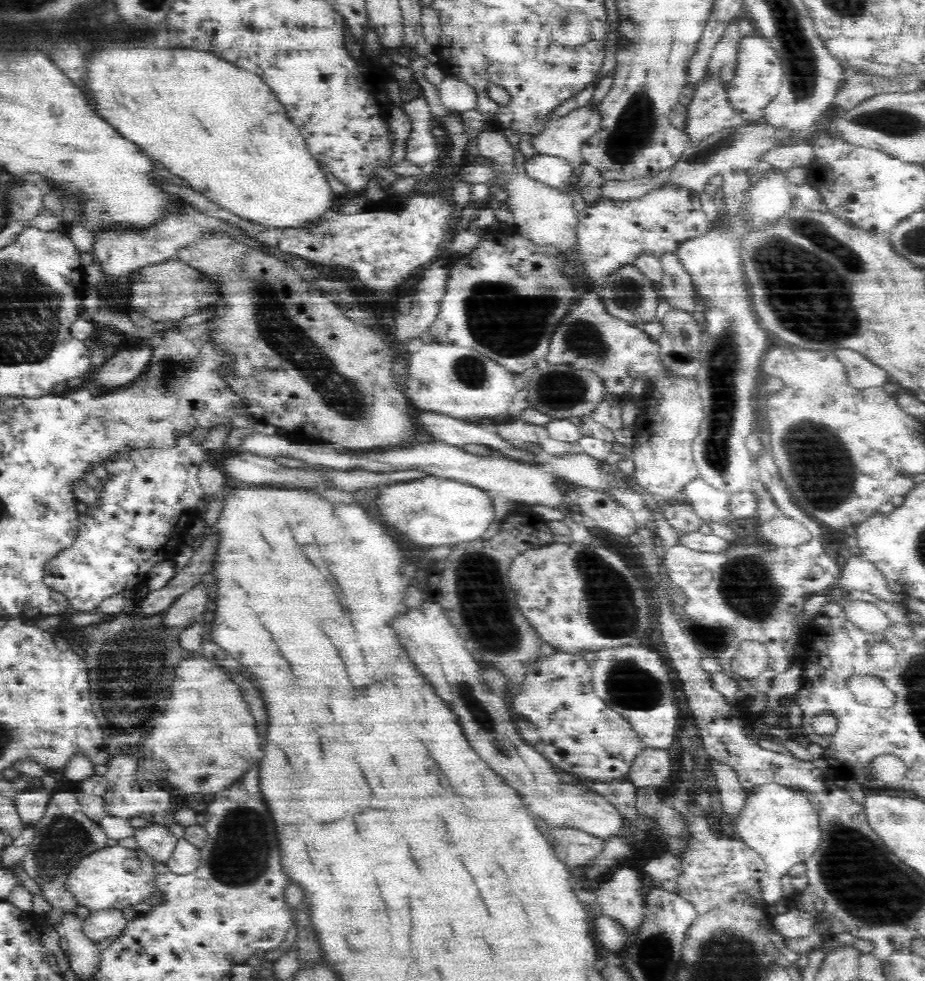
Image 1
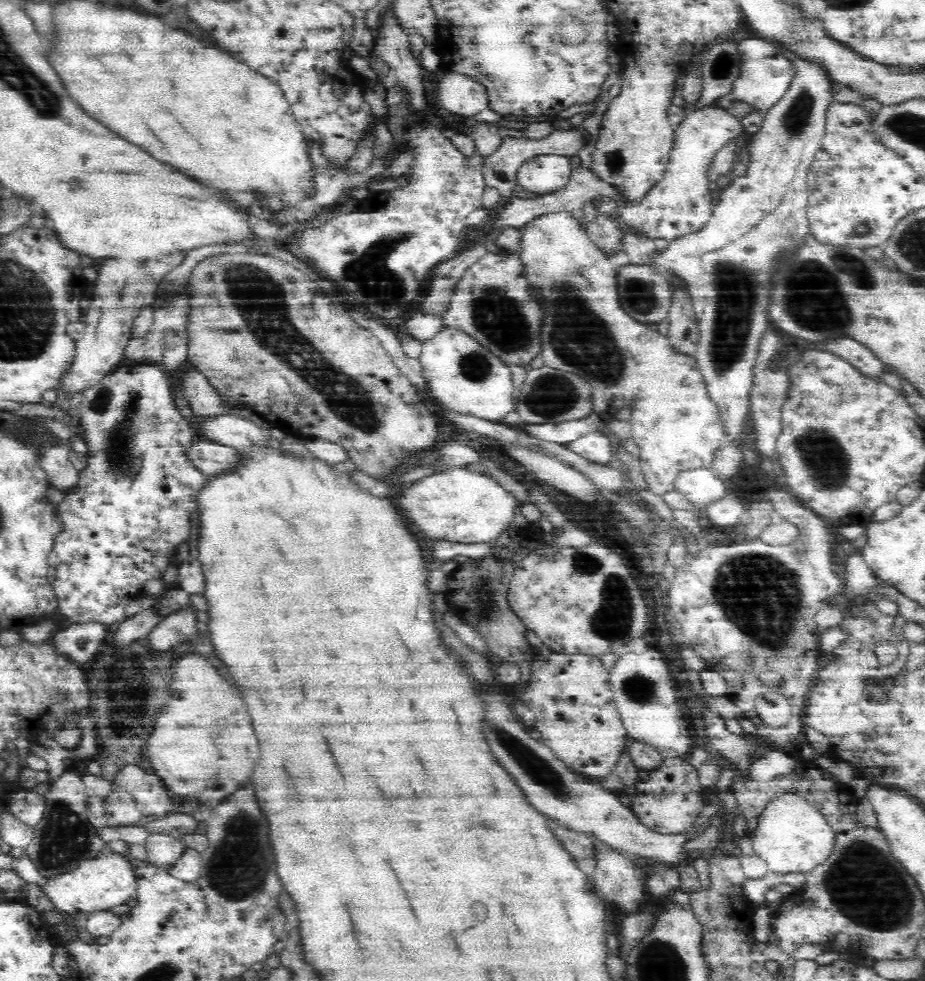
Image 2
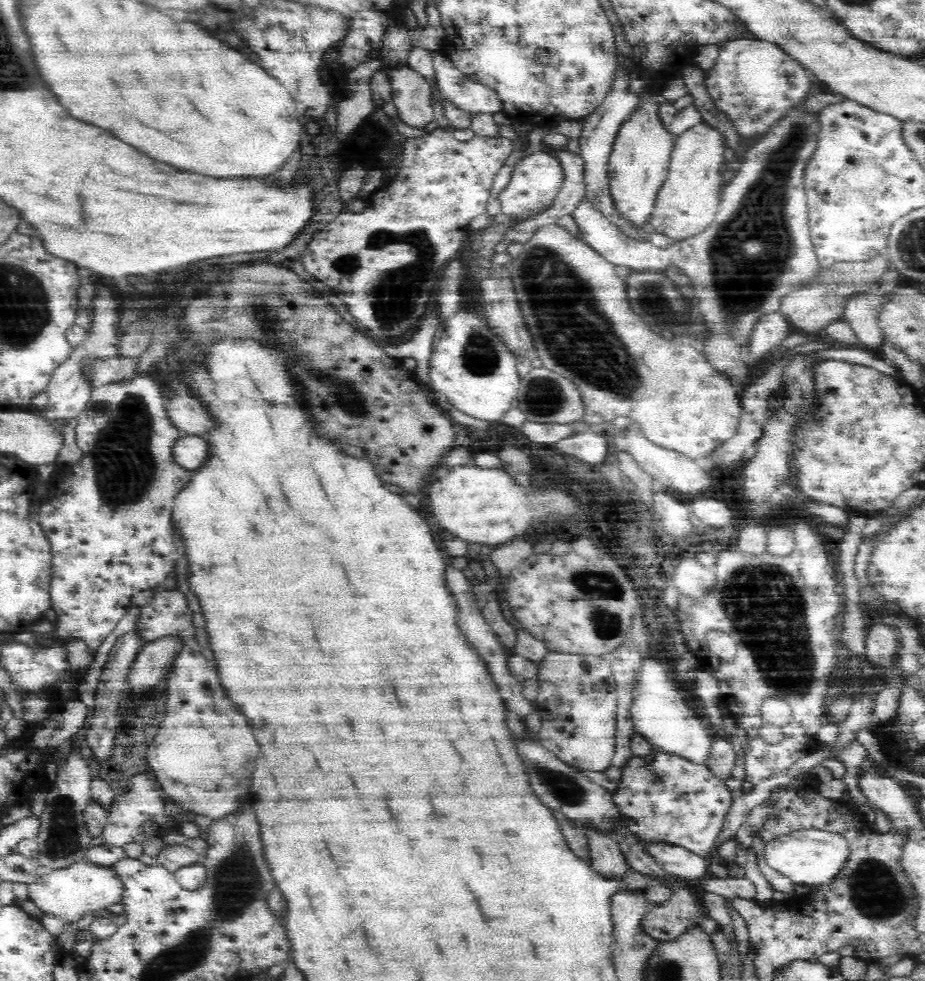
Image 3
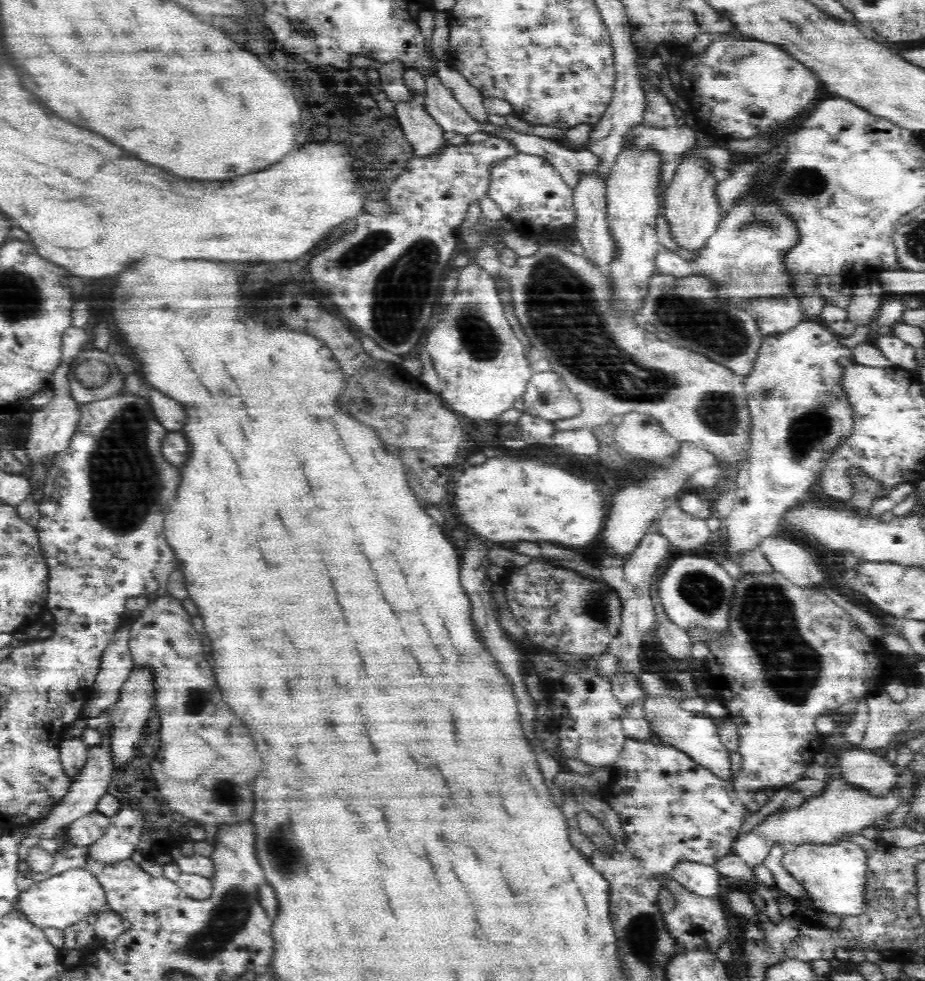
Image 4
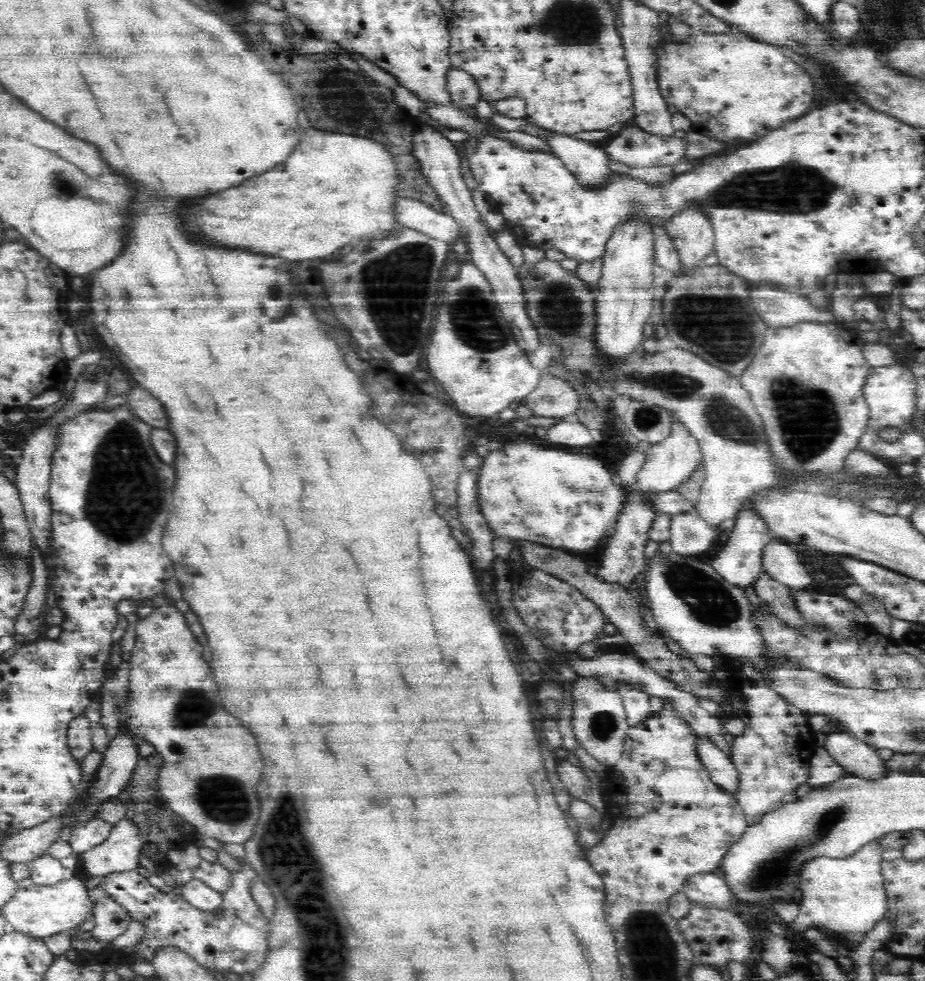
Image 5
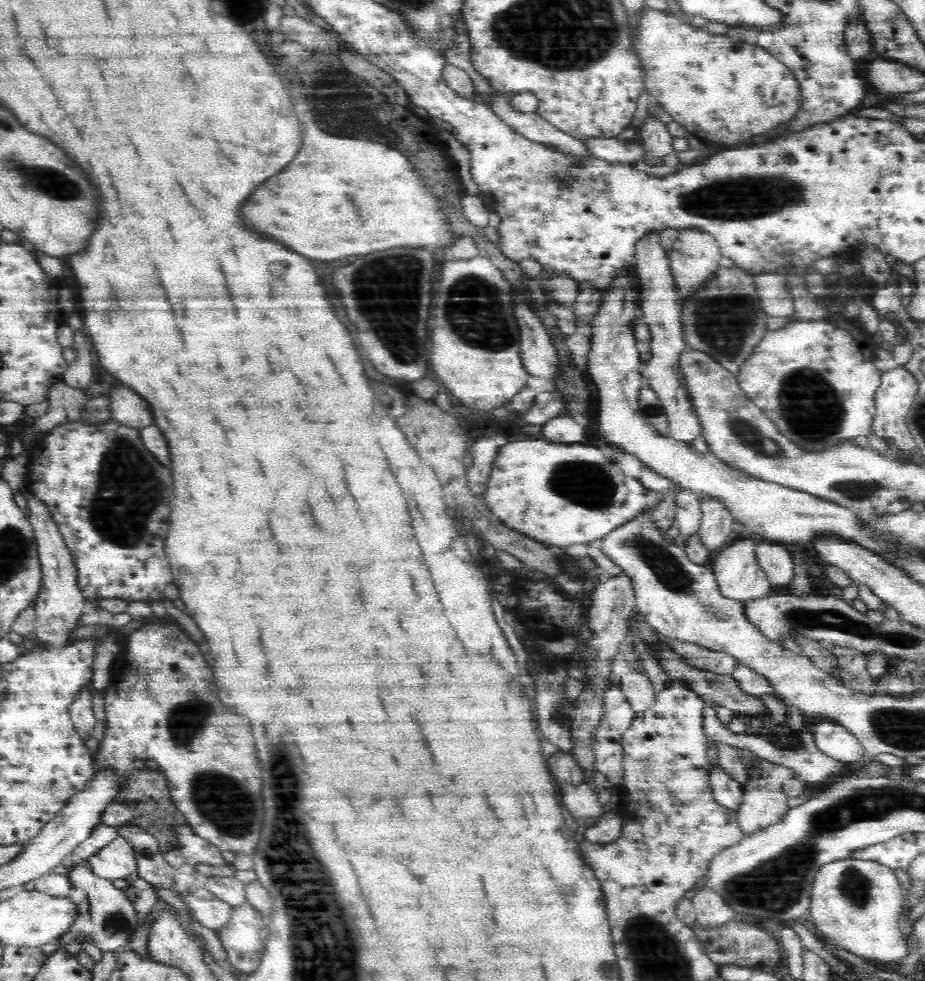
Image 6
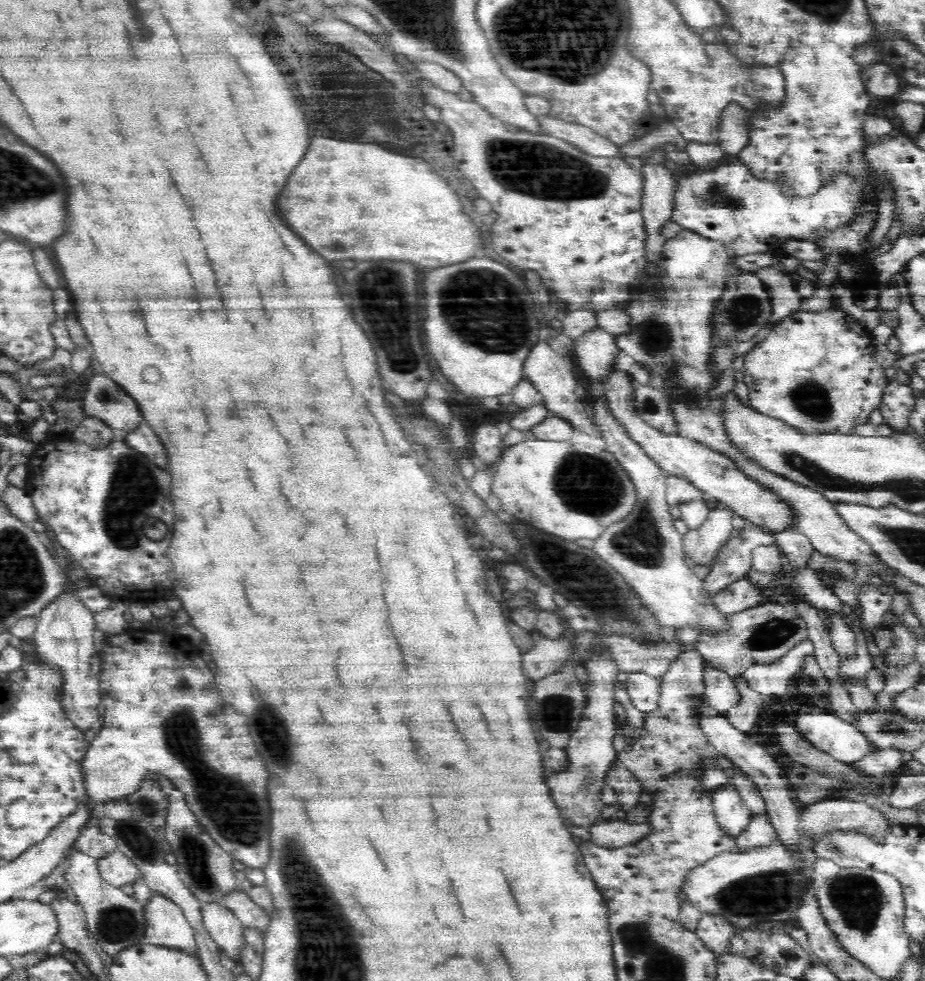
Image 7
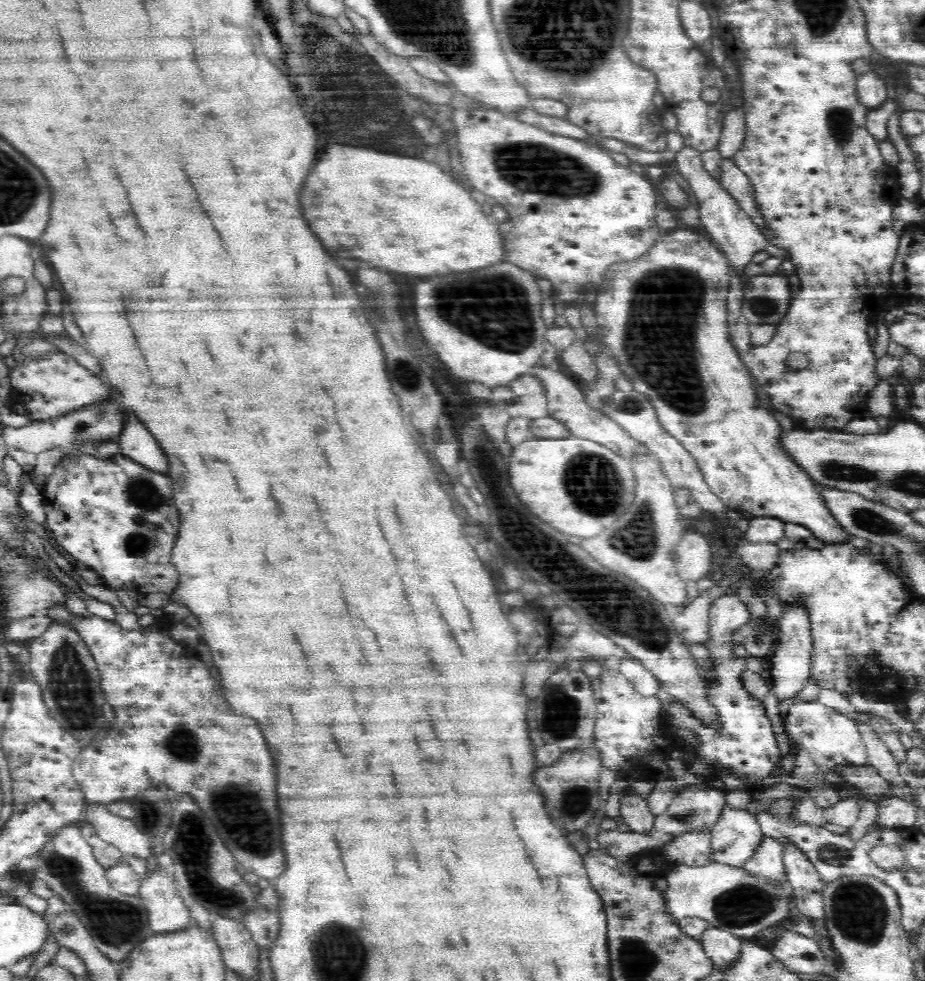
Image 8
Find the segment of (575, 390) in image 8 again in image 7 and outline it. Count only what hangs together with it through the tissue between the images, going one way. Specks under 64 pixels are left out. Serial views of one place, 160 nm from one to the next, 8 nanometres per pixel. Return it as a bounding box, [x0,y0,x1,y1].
[523,335,598,436]

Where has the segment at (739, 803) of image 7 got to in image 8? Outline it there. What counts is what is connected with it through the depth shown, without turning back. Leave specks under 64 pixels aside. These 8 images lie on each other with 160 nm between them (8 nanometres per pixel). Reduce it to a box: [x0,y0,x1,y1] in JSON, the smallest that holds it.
[712,800,763,865]

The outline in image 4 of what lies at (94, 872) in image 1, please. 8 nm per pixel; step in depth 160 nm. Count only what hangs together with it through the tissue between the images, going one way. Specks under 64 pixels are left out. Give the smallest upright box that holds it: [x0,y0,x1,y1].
[16,867,107,928]

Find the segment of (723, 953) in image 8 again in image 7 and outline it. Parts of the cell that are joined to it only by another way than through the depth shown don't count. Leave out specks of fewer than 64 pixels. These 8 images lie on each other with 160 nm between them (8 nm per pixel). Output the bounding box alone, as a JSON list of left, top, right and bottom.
[694,913,734,955]

